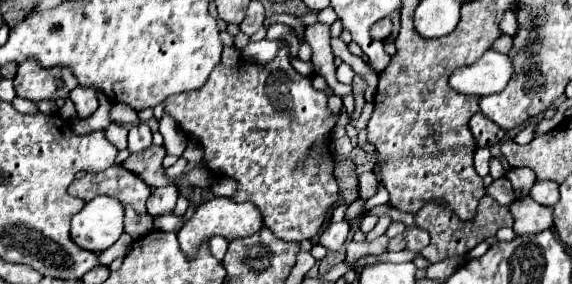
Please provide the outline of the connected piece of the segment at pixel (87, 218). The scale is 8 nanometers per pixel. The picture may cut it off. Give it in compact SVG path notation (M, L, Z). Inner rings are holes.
M96 196L72 218L72 240L92 252L110 248L124 232L124 208L110 196Z

